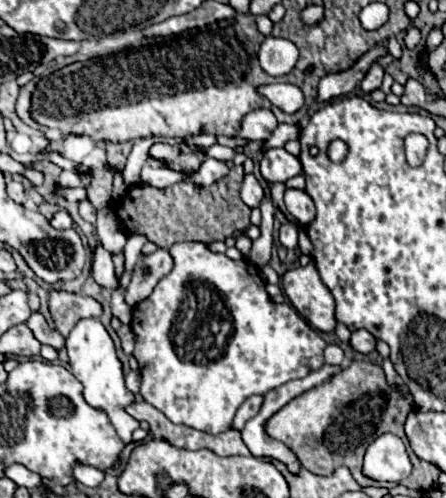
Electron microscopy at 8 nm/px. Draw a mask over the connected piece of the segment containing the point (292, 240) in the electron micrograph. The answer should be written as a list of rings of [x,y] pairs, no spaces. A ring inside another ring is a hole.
[[[287,222],[287,224],[283,224],[281,226],[281,230],[279,230],[279,240],[281,240],[281,244],[285,246],[285,248],[291,248],[291,250],[299,250],[299,242],[297,242],[297,226],[295,224],[291,224],[291,222]]]

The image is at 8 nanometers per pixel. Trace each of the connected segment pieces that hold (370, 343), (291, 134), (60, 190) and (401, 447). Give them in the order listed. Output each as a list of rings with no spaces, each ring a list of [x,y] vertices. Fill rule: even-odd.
[[[355,330],[351,334],[351,348],[361,354],[369,354],[375,350],[375,338],[367,330]]]
[[[279,124],[273,134],[263,142],[263,152],[267,148],[277,148],[277,146],[283,146],[287,140],[297,140],[299,136],[299,128],[297,126],[291,126],[291,124]]]
[[[57,186],[57,194],[61,194],[67,202],[80,202],[87,199],[87,193],[84,187],[67,188],[67,186]]]
[[[385,433],[371,442],[365,454],[365,476],[379,482],[401,482],[411,474],[411,461],[403,441]]]

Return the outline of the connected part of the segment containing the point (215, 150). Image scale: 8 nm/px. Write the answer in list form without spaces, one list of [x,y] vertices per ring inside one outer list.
[[[218,143],[211,146],[210,148],[207,148],[203,150],[204,154],[207,157],[214,158],[220,161],[232,161],[236,151],[232,148],[222,146]]]

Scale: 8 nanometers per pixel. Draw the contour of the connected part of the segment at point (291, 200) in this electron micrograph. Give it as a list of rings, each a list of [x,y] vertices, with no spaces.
[[[287,188],[285,190],[285,206],[293,214],[293,218],[297,222],[301,222],[303,226],[307,226],[315,218],[315,204],[303,190]]]

